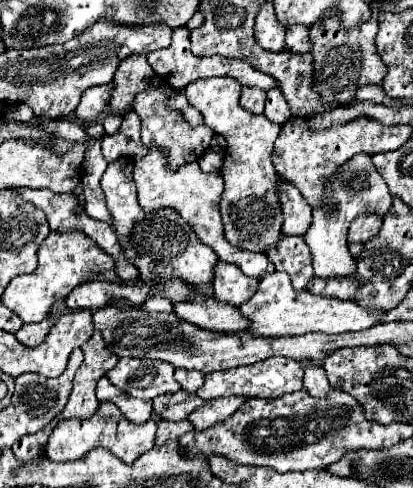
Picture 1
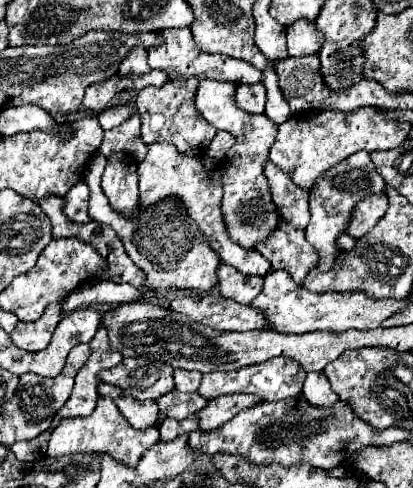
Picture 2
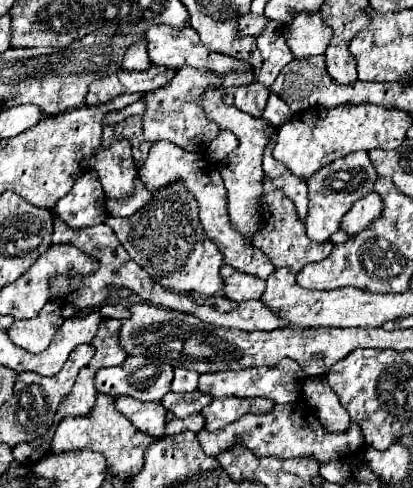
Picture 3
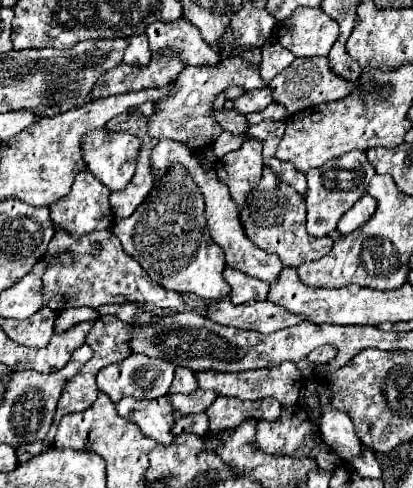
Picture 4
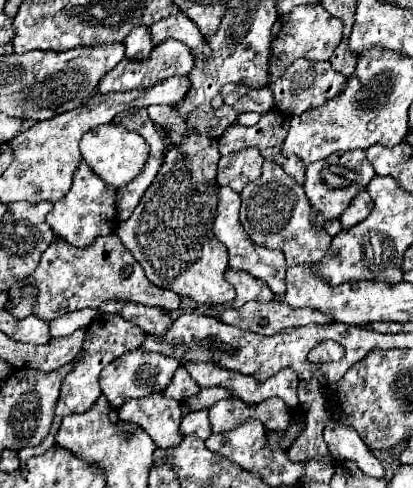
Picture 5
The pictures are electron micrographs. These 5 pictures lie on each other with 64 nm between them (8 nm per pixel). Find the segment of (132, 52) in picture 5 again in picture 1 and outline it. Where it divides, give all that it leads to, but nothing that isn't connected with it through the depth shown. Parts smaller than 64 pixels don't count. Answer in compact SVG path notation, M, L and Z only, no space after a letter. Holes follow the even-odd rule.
M144 54L128 56L126 60L122 60L122 64L114 76L114 94L110 100L110 110L114 114L126 110L138 92L148 90L150 84L146 80L150 76L154 76L154 72L152 72L150 64L146 62Z

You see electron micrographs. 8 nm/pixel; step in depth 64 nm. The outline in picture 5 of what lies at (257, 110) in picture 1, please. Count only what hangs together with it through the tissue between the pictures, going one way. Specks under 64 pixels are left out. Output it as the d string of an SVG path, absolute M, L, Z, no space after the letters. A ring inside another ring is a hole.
M268 86L248 90L242 98L238 98L234 108L236 108L236 112L258 112L258 114L268 112L274 108L272 90Z

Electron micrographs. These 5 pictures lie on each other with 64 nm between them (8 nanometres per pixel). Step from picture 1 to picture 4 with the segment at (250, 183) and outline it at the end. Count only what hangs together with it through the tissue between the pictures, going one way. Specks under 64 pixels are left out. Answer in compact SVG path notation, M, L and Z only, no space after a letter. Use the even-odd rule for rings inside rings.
M220 110L220 112L214 112L214 118L222 124L224 130L228 132L236 132L236 134L244 134L246 128L248 128L248 122L242 114L238 114L236 110ZM256 140L244 142L240 150L230 152L228 156L218 160L216 174L230 188L230 194L236 200L238 210L244 204L244 196L260 182L262 168L262 152Z

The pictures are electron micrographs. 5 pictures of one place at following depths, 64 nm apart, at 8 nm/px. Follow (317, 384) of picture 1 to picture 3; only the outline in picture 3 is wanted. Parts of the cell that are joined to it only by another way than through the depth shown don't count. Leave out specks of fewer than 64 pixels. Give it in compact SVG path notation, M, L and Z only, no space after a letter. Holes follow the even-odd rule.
M308 378L304 384L304 400L316 412L316 416L322 422L322 426L326 428L326 432L342 434L350 428L350 416L340 406L338 396L332 392L332 388L328 388L326 380Z

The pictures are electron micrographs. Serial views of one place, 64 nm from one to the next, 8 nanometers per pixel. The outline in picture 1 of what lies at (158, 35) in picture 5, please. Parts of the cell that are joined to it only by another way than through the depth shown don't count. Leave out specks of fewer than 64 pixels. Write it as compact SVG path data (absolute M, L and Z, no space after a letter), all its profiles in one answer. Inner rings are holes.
M174 28L172 30L172 42L168 48L156 50L148 54L148 64L156 74L160 74L170 86L174 88L186 88L190 82L200 80L200 78L212 78L212 76L228 76L238 80L242 86L258 86L262 90L268 90L276 84L274 78L270 78L264 72L258 72L244 60L234 60L234 58L224 58L224 56L194 56L190 50L190 30L188 28Z

